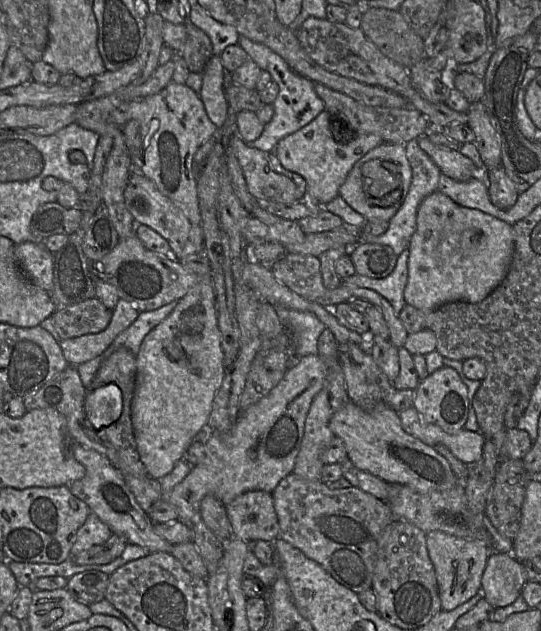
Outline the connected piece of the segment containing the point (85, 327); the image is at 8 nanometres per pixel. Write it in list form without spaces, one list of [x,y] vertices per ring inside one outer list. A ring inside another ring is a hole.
[[[97,298],[57,309],[52,315],[54,327],[61,339],[96,334],[107,328],[112,311]]]

